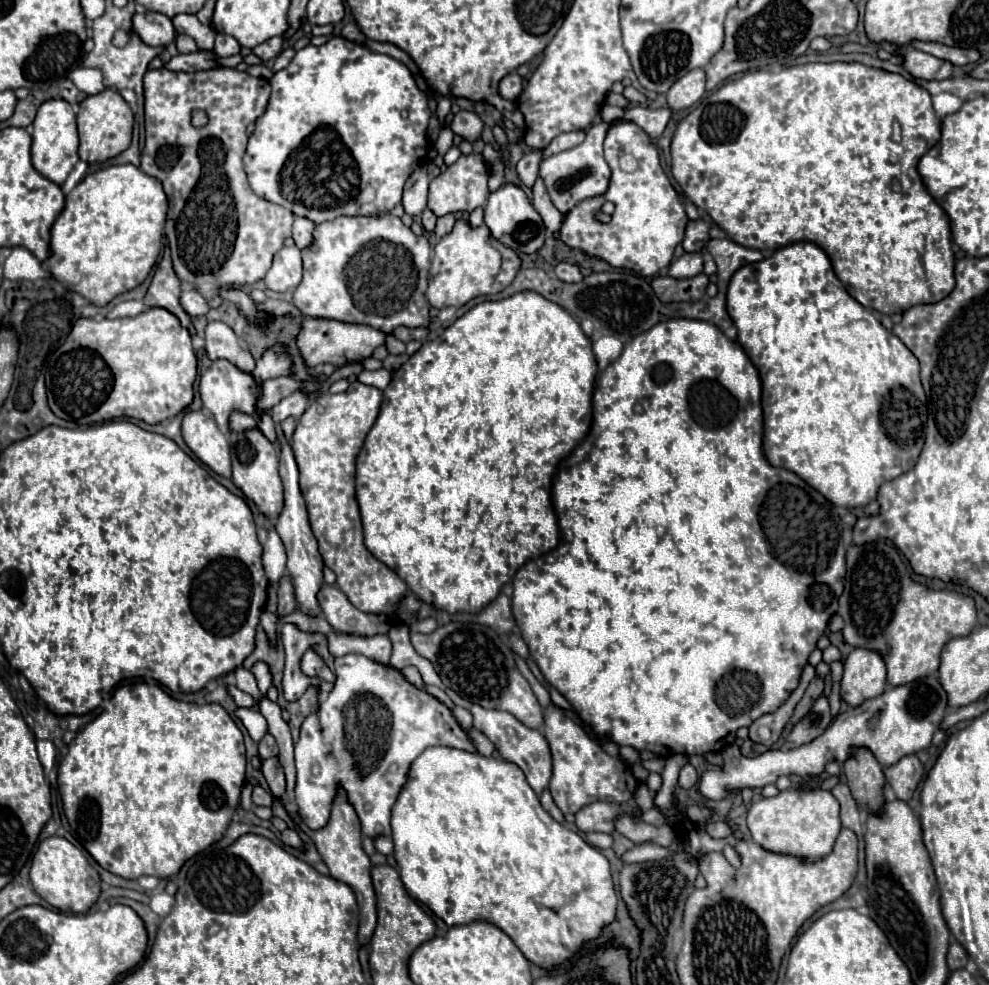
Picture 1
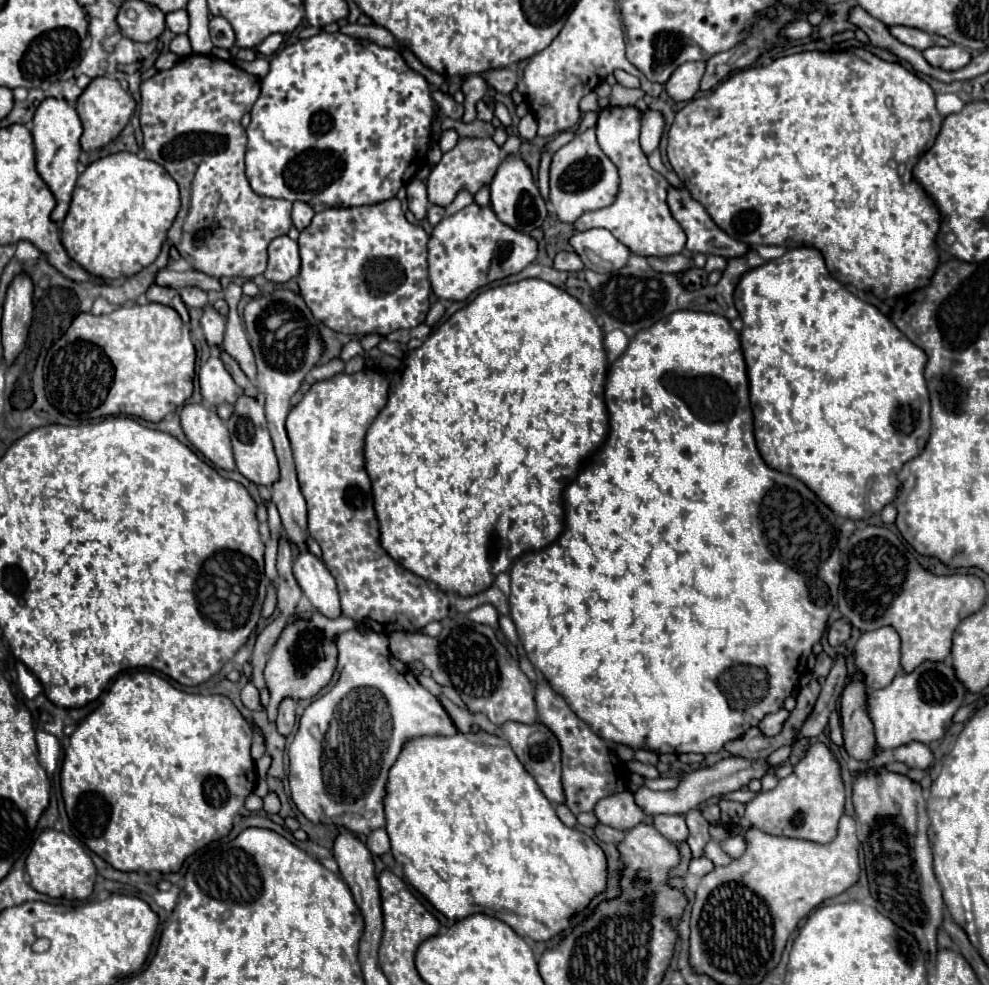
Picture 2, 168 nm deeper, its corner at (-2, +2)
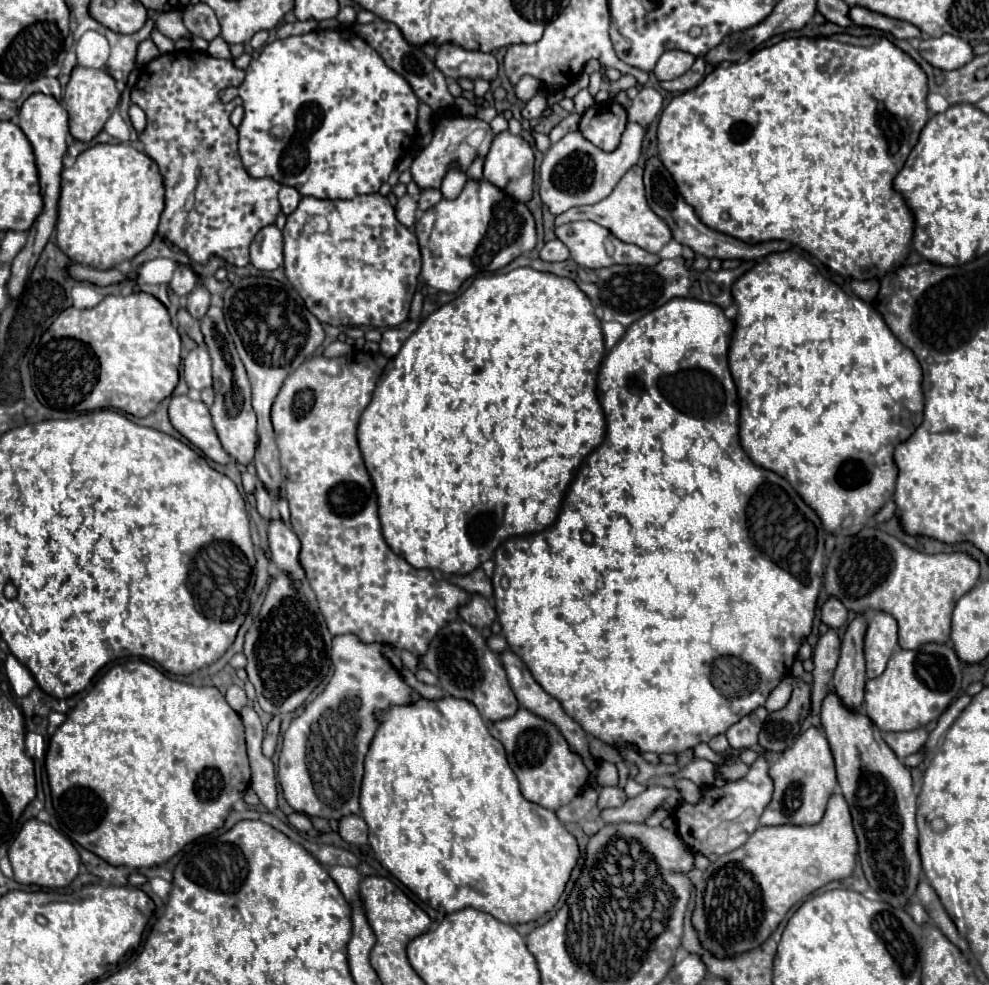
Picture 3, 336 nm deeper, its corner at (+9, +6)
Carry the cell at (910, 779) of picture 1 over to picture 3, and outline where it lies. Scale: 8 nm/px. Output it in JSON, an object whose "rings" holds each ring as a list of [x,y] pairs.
{"rings":[[[924,728],[910,730],[910,732],[884,732],[882,738],[894,750],[894,754],[902,760],[910,754],[916,754],[926,744],[928,732]]]}

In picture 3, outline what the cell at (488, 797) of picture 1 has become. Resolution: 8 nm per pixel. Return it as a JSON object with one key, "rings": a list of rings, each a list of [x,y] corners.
{"rings":[[[444,696],[438,702],[430,702],[430,700],[420,700],[416,704],[408,704],[408,706],[394,706],[386,712],[382,712],[378,716],[380,720],[380,728],[372,740],[372,746],[366,754],[364,760],[364,780],[362,780],[362,792],[360,792],[360,808],[362,808],[362,818],[368,824],[368,840],[370,846],[378,858],[378,862],[392,874],[396,876],[410,892],[414,892],[418,898],[422,898],[426,904],[430,904],[434,910],[440,912],[456,912],[462,908],[476,908],[482,910],[490,916],[494,916],[496,920],[504,922],[504,924],[526,924],[532,920],[538,920],[540,916],[544,916],[546,912],[554,910],[554,906],[558,904],[560,896],[564,894],[566,882],[570,880],[570,874],[574,870],[574,866],[578,864],[580,858],[580,848],[578,848],[578,840],[564,828],[564,824],[556,818],[556,814],[548,808],[542,808],[534,802],[528,802],[522,792],[520,792],[520,784],[516,774],[512,772],[512,768],[508,766],[506,760],[506,752],[502,742],[498,742],[486,728],[484,720],[480,718],[478,710],[474,704],[460,700],[460,698],[452,698],[452,696]]]}

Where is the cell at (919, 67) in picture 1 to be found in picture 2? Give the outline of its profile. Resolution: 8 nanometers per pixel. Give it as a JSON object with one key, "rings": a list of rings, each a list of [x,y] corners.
{"rings":[[[951,44],[951,46],[931,46],[931,48],[923,50],[923,58],[933,68],[941,68],[941,70],[947,70],[947,72],[961,70],[961,68],[965,68],[971,62],[971,54],[965,48],[957,46],[957,44]]]}

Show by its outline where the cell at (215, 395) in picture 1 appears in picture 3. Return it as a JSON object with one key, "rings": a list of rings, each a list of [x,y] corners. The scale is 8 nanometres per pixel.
{"rings":[[[194,348],[184,358],[184,380],[190,388],[204,390],[212,386],[212,362],[204,348]]]}

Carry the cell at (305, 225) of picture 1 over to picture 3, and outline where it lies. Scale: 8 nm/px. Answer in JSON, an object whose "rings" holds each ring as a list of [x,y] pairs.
{"rings":[[[284,186],[284,188],[280,190],[280,194],[278,194],[278,200],[280,200],[282,212],[284,212],[286,216],[290,216],[290,214],[296,210],[296,206],[300,204],[300,194],[298,194],[294,188]]]}

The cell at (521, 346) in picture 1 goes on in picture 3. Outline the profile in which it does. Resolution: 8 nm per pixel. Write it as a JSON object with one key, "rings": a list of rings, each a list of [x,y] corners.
{"rings":[[[516,268],[508,274],[474,278],[474,282],[456,300],[440,306],[426,320],[422,320],[420,328],[404,342],[400,352],[388,360],[384,374],[376,384],[372,402],[362,412],[358,424],[358,444],[378,496],[382,536],[390,550],[402,556],[412,568],[466,576],[480,568],[486,560],[492,560],[494,550],[506,538],[536,534],[552,526],[564,492],[570,486],[580,462],[602,442],[606,434],[604,412],[596,398],[596,376],[604,352],[600,320],[596,318],[586,294],[570,278],[538,272],[534,268]]]}

